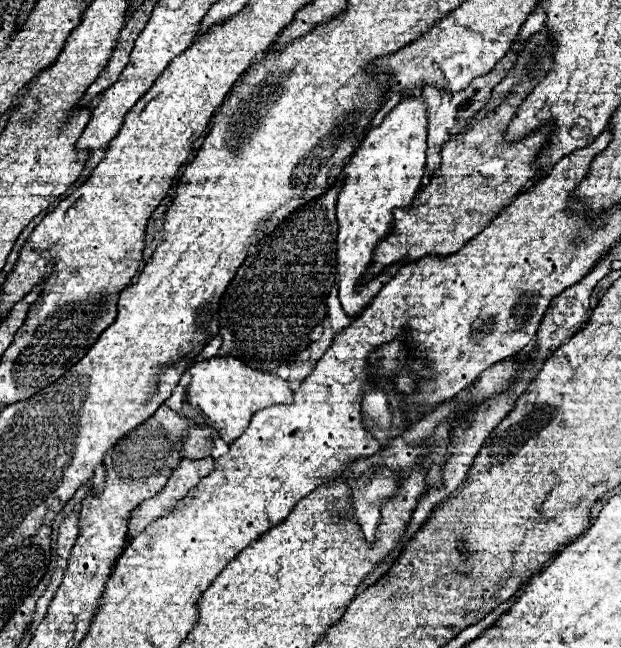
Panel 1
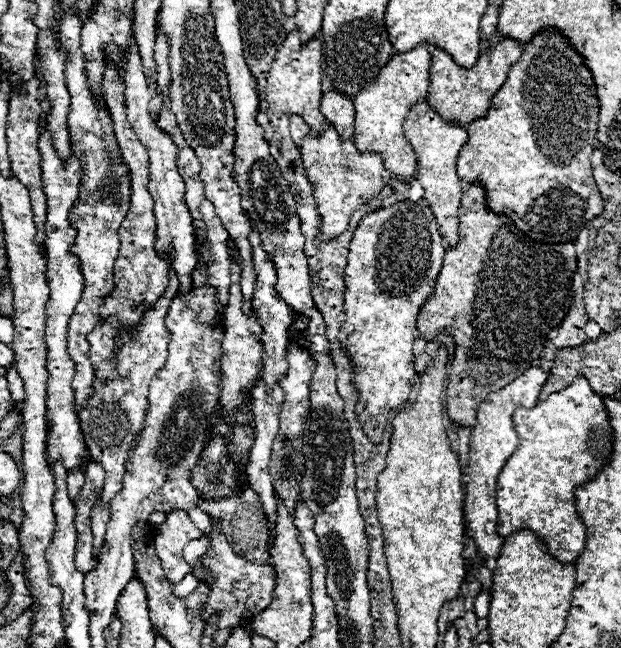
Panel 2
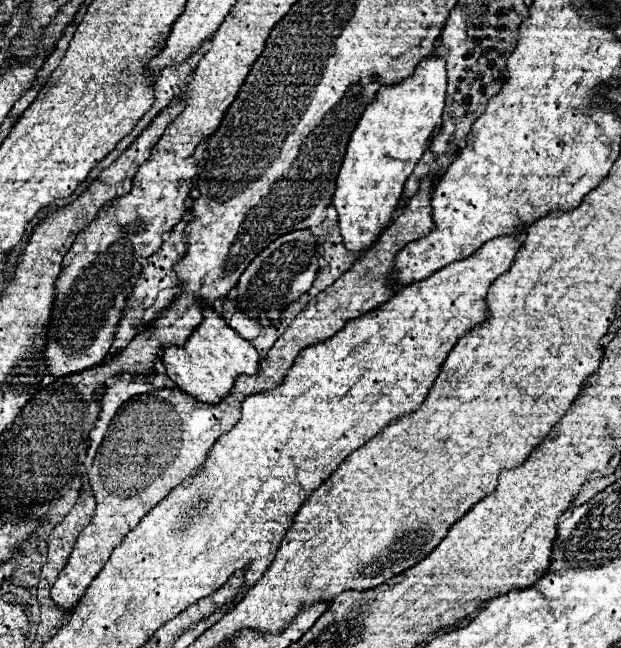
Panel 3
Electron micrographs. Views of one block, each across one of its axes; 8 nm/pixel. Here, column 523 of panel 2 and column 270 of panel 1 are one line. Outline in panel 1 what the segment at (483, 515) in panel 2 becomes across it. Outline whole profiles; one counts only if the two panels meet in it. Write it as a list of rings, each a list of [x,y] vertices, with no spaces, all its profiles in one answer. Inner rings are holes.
[[[216,356],[216,358],[210,358],[210,360],[204,360],[204,362],[196,362],[190,370],[190,386],[188,386],[188,404],[200,412],[204,412],[208,418],[210,418],[210,426],[214,430],[220,430],[220,438],[228,444],[232,444],[244,430],[246,426],[250,424],[250,418],[258,412],[258,410],[264,410],[268,406],[274,406],[274,404],[290,404],[294,402],[294,396],[292,396],[292,390],[288,388],[288,382],[282,380],[280,376],[276,374],[262,374],[260,370],[250,370],[244,362],[238,362],[236,358],[230,358],[230,356]]]

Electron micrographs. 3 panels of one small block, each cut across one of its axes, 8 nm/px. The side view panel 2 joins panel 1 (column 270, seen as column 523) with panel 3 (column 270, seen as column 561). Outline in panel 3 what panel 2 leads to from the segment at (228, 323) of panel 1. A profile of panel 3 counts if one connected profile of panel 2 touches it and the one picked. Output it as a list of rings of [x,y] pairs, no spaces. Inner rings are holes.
[[[296,230],[296,232],[280,236],[266,250],[262,250],[262,254],[258,254],[252,260],[252,264],[244,270],[244,274],[240,276],[240,280],[236,284],[238,310],[252,320],[260,320],[262,314],[270,322],[280,320],[280,316],[288,308],[288,304],[292,304],[298,298],[298,296],[294,296],[292,300],[288,300],[292,282],[296,280],[296,276],[300,276],[308,266],[312,266],[318,260],[318,256],[316,256],[318,244],[314,238],[316,236],[310,230]]]

